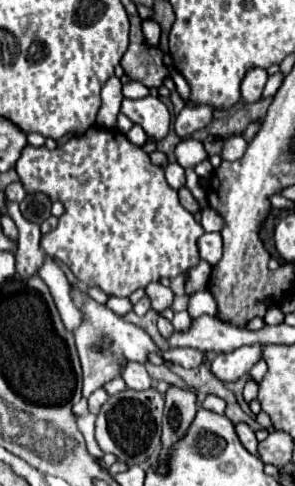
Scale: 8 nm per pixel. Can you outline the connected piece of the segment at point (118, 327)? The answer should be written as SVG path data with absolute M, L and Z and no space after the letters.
M71 283L71 297L73 297L75 305L83 313L83 323L73 331L75 341L77 341L79 359L81 359L81 365L83 365L83 397L89 397L95 389L99 389L105 383L109 383L111 379L119 377L129 361L147 363L149 361L149 353L157 353L165 361L169 359L169 361L179 363L179 365L183 365L187 369L199 367L203 363L205 353L195 351L195 349L169 349L169 351L161 351L143 329L139 329L133 323L127 323L123 317L115 315L107 305L97 303L95 299L91 299L87 295L87 291L79 289L73 283Z

